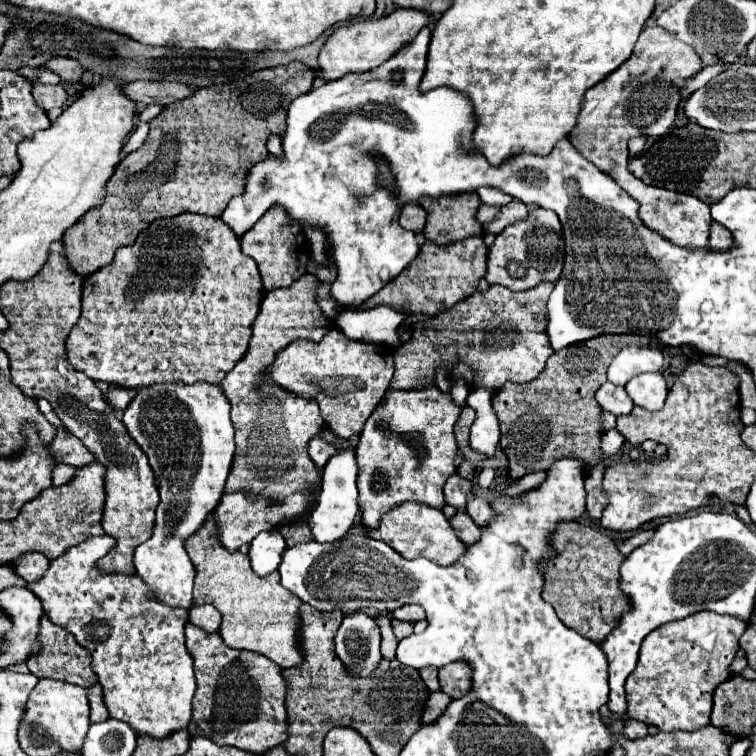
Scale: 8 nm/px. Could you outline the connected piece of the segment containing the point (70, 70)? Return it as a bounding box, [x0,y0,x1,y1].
[46,57,84,83]

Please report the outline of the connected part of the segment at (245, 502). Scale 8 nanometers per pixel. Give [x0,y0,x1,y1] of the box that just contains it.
[214,491,314,551]

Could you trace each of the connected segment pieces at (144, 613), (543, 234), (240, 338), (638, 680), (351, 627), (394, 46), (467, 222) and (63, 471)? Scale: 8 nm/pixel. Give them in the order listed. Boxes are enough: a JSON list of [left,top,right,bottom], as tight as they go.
[[28,535,196,739],[488,207,564,291],[66,213,262,389],[626,611,746,733],[336,611,380,675],[318,9,430,81],[420,191,482,245],[52,465,74,485]]

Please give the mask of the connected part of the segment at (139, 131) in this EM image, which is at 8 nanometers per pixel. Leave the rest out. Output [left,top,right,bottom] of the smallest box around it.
[124,121,149,151]

